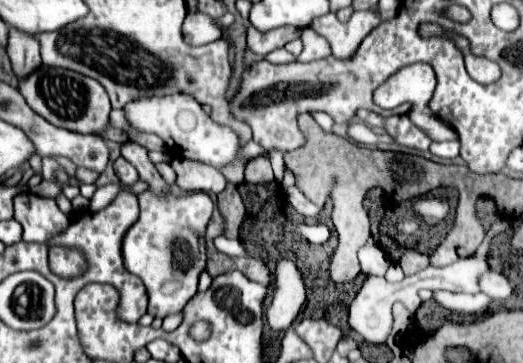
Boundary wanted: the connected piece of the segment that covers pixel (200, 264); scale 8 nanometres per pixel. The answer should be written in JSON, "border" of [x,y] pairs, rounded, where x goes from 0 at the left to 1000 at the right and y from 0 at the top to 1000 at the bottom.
{"border":[[[281,523],[266,540],[266,573],[266,606],[235,656],[235,716],[243,744],[266,760],[281,793],[285,865],[315,876],[346,860],[377,804],[380,749],[392,744],[392,667],[380,634],[392,634],[411,567],[392,529],[373,529],[354,545],[327,534],[300,545]]]}

